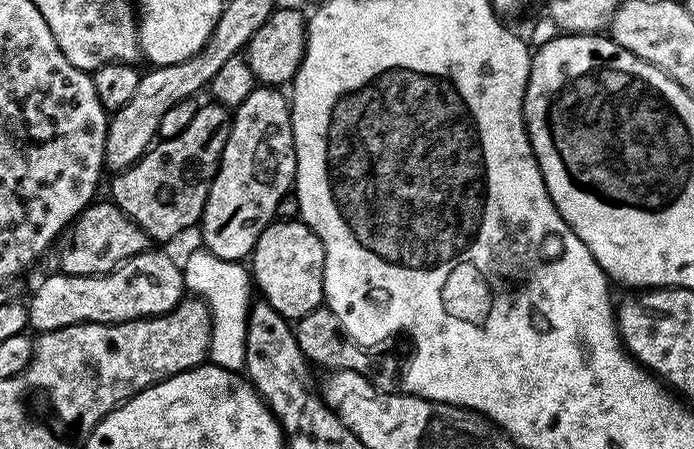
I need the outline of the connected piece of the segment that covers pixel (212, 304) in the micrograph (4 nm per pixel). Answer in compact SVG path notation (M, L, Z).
M197 246L185 260L182 260L185 289L195 299L203 300L212 316L212 333L208 347L208 360L231 372L244 372L246 362L246 334L248 313L254 303L254 281L249 269L241 261L218 258L210 250Z

